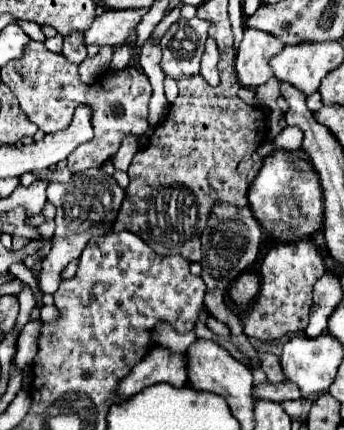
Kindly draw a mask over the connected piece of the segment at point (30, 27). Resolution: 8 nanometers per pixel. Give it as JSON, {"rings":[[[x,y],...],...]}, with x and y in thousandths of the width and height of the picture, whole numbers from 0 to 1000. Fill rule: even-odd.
{"rings":[[[47,49],[76,77],[87,77],[99,86],[99,95],[128,95],[128,77],[116,72],[116,58],[110,53],[87,53],[87,49]]]}

